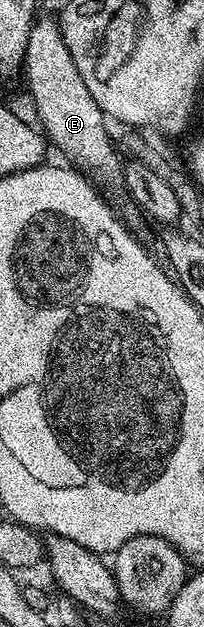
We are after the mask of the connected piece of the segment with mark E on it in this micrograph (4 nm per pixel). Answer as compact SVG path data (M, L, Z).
M40 16L32 24L23 77L27 79L37 117L50 144L52 141L64 157L69 159L68 162L74 163L74 160L80 164L77 164L80 168L87 167L103 179L120 176L123 161L120 161L107 133L106 116L86 88L54 16Z

